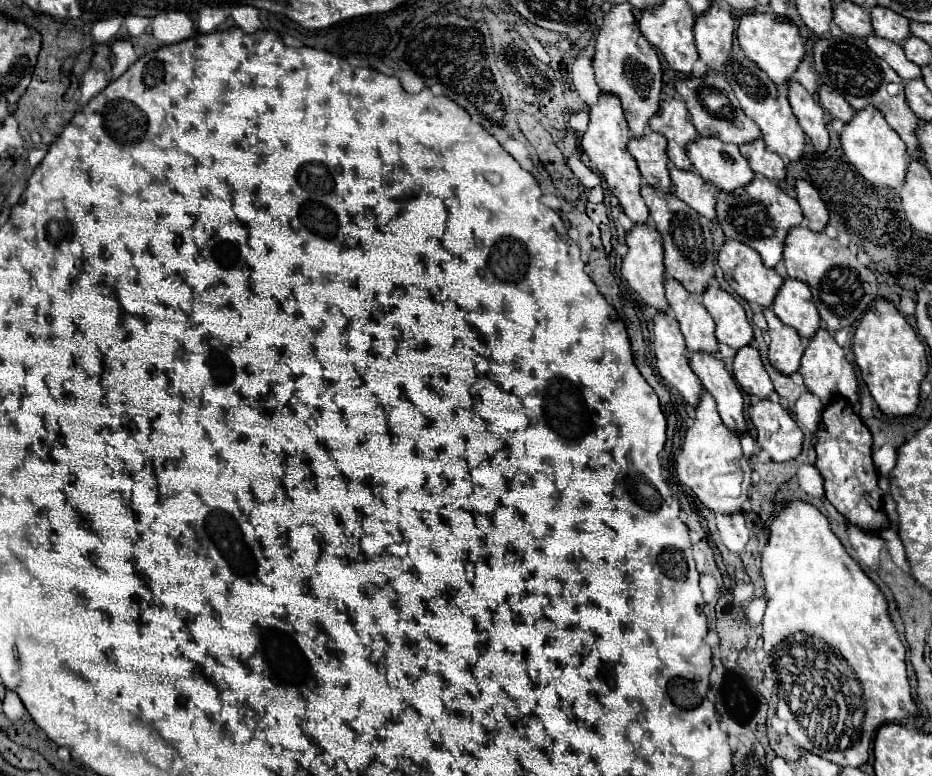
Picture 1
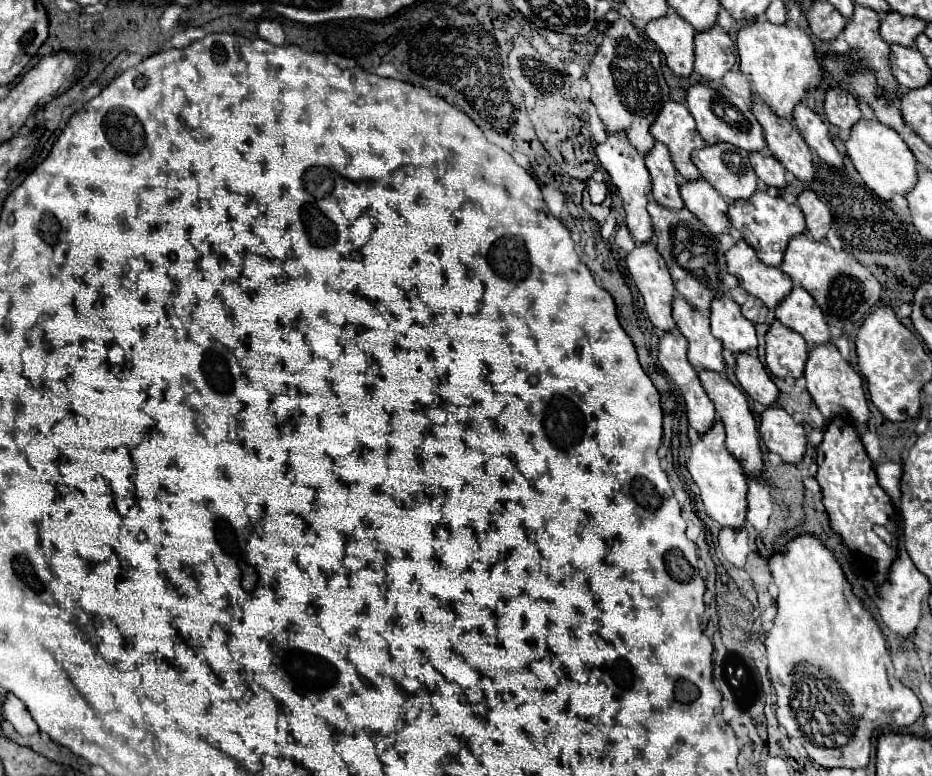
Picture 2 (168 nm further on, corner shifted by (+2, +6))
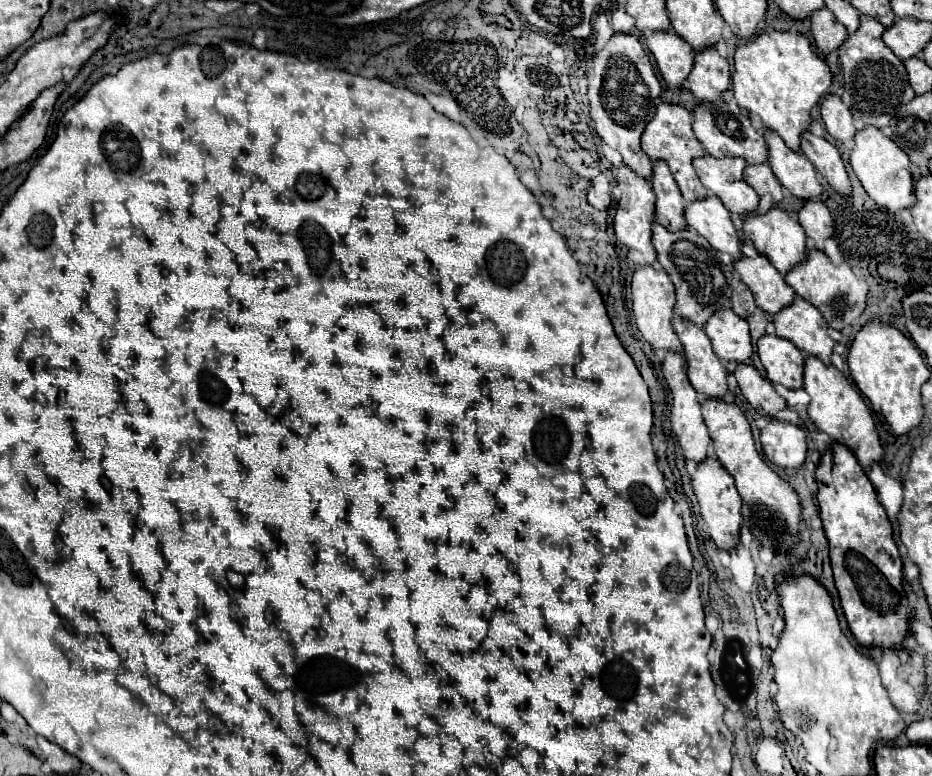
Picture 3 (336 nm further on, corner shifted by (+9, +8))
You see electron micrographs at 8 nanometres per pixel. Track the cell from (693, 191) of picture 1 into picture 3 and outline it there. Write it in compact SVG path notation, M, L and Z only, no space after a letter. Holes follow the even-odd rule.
M714 195L704 201L694 201L686 207L688 225L700 233L716 251L728 253L732 261L742 259L742 239L730 221L730 211Z

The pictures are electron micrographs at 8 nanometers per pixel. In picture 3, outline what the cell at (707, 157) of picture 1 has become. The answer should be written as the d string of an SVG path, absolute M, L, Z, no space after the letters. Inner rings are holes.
M704 155L700 159L694 159L694 169L700 177L700 181L704 183L704 187L716 195L724 207L730 211L730 213L736 213L736 215L750 215L756 211L758 207L758 193L744 181L742 173L744 173L744 167L746 167L746 161L740 159L740 157L724 157L724 159L716 159L712 155Z

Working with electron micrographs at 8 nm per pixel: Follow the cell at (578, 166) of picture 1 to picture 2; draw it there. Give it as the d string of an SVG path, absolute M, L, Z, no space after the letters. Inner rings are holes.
M589 177L589 179L587 179L587 191L589 191L593 203L603 203L603 201L605 201L607 187L605 187L603 181L595 181L593 177Z

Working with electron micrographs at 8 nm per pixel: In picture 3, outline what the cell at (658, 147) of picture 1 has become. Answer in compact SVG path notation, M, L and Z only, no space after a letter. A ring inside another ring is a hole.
M664 161L654 163L654 173L652 173L652 189L658 197L656 201L656 221L664 225L668 231L680 231L686 229L686 201L680 197L680 189Z

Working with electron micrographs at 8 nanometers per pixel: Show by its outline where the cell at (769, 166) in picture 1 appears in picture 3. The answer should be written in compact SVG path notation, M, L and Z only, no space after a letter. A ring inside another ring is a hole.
M762 163L762 165L748 165L744 169L744 179L748 185L754 187L754 191L758 195L764 195L764 193L770 193L772 195L772 201L778 203L782 199L782 185L780 181L774 177L772 169Z

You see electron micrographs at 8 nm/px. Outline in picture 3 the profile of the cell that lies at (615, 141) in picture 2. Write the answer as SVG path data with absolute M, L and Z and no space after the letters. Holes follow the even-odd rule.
M622 167L616 169L616 181L620 187L620 201L618 201L618 209L616 209L616 217L614 217L614 231L616 231L616 239L620 245L628 247L628 249L636 249L644 255L644 261L648 265L656 263L656 249L652 247L652 213L654 213L654 203L656 203L656 195L652 193L652 187L646 179L642 179L640 175L636 175L632 169Z

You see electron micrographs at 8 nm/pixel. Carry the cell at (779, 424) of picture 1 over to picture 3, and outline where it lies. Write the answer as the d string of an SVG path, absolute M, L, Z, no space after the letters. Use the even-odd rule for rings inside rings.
M768 419L768 427L760 433L760 441L764 457L782 469L798 469L806 459L806 433L798 425Z

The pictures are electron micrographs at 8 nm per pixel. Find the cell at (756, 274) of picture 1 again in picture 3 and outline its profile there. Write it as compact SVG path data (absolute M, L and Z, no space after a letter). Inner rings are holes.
M764 255L756 259L742 257L734 263L734 267L740 273L742 281L754 293L756 305L762 311L776 315L780 309L788 307L794 301L794 291L784 283L782 275L770 265Z

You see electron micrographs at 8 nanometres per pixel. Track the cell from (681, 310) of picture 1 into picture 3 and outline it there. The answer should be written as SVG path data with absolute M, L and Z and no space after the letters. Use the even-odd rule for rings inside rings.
M674 317L672 325L678 339L684 345L684 355L688 361L688 377L692 387L704 399L724 399L724 395L728 393L726 381L728 371L714 355L710 339L706 337L704 329L682 317Z

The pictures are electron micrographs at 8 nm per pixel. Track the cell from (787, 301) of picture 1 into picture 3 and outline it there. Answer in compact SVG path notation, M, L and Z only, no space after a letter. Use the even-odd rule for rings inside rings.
M796 299L792 305L774 315L776 335L792 341L806 355L818 357L824 365L830 365L834 339L828 335L828 323L816 307L804 299Z

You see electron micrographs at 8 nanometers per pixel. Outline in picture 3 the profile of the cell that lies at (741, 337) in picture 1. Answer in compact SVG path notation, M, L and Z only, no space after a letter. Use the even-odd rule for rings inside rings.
M726 309L714 313L704 325L706 335L712 341L714 353L724 361L748 363L752 357L750 329L746 319L738 317L734 311Z

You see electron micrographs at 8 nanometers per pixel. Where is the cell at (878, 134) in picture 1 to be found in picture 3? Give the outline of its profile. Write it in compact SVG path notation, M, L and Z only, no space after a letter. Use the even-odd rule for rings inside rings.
M864 127L854 137L854 149L850 155L850 165L860 179L866 193L876 201L878 207L896 213L902 209L910 209L916 203L914 197L914 181L910 173L910 159L904 155L904 151L888 139L880 129L876 127Z

